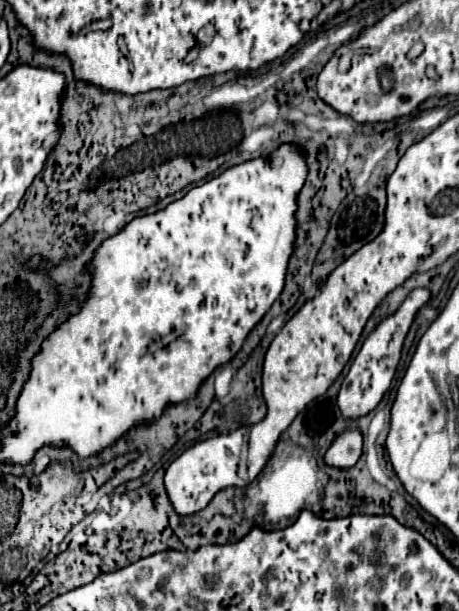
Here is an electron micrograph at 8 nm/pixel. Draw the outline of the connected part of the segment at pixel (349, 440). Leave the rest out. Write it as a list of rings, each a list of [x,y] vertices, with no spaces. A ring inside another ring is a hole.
[[[347,429],[333,439],[331,447],[327,449],[325,463],[339,467],[339,469],[349,469],[361,457],[361,447],[363,447],[361,431],[359,429]]]

